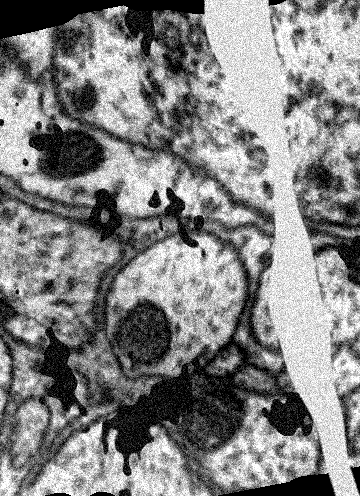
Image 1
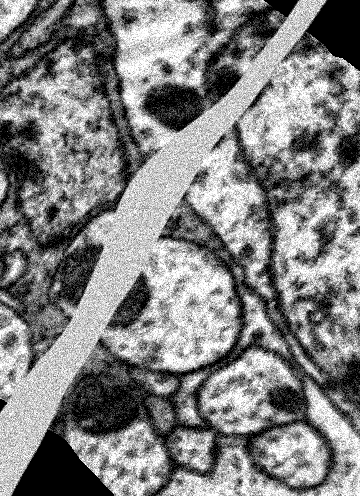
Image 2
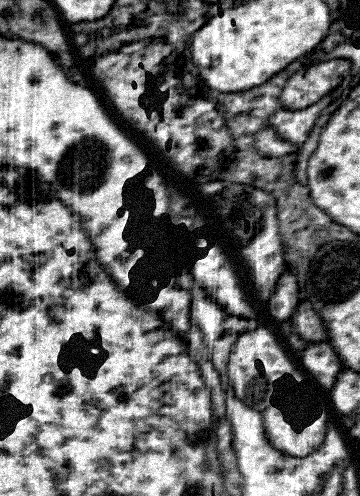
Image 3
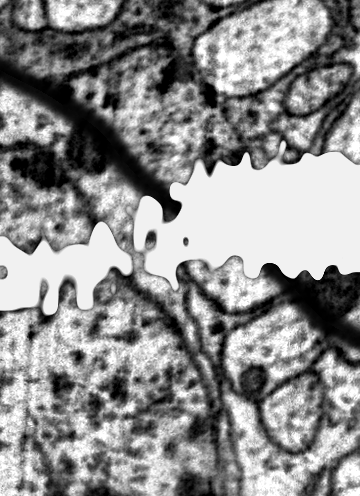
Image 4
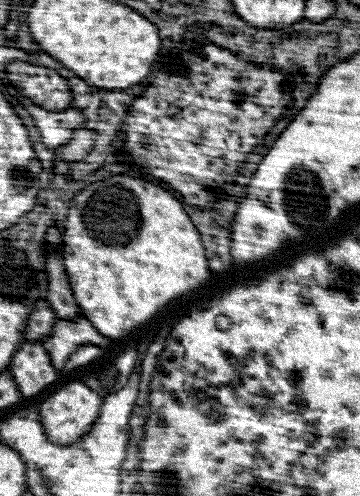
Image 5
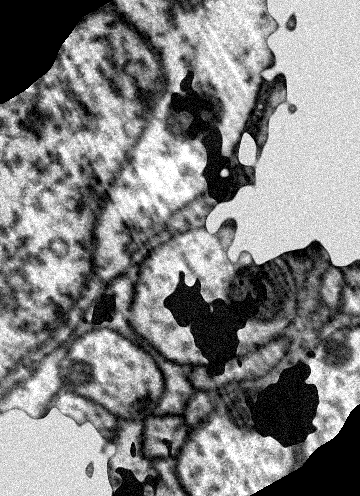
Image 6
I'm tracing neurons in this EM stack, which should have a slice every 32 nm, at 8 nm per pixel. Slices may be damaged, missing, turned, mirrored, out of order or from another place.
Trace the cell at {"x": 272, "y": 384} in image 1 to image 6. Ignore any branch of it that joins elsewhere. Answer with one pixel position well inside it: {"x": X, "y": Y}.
{"x": 201, "y": 403}

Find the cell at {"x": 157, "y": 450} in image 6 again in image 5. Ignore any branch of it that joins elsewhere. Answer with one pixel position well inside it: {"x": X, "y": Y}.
{"x": 32, "y": 369}

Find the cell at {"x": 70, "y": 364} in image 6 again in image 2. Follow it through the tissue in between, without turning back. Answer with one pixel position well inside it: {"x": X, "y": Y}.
{"x": 261, "y": 387}

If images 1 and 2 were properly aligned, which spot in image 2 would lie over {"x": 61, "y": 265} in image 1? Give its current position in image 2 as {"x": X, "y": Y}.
{"x": 90, "y": 174}

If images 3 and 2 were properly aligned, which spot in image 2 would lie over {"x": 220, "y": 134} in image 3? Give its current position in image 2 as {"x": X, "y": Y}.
{"x": 38, "y": 221}

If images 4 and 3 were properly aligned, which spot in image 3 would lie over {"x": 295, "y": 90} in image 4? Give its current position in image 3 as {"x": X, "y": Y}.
{"x": 292, "y": 84}

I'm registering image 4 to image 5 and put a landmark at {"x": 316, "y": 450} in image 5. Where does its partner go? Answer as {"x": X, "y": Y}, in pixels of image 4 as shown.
{"x": 47, "y": 447}

